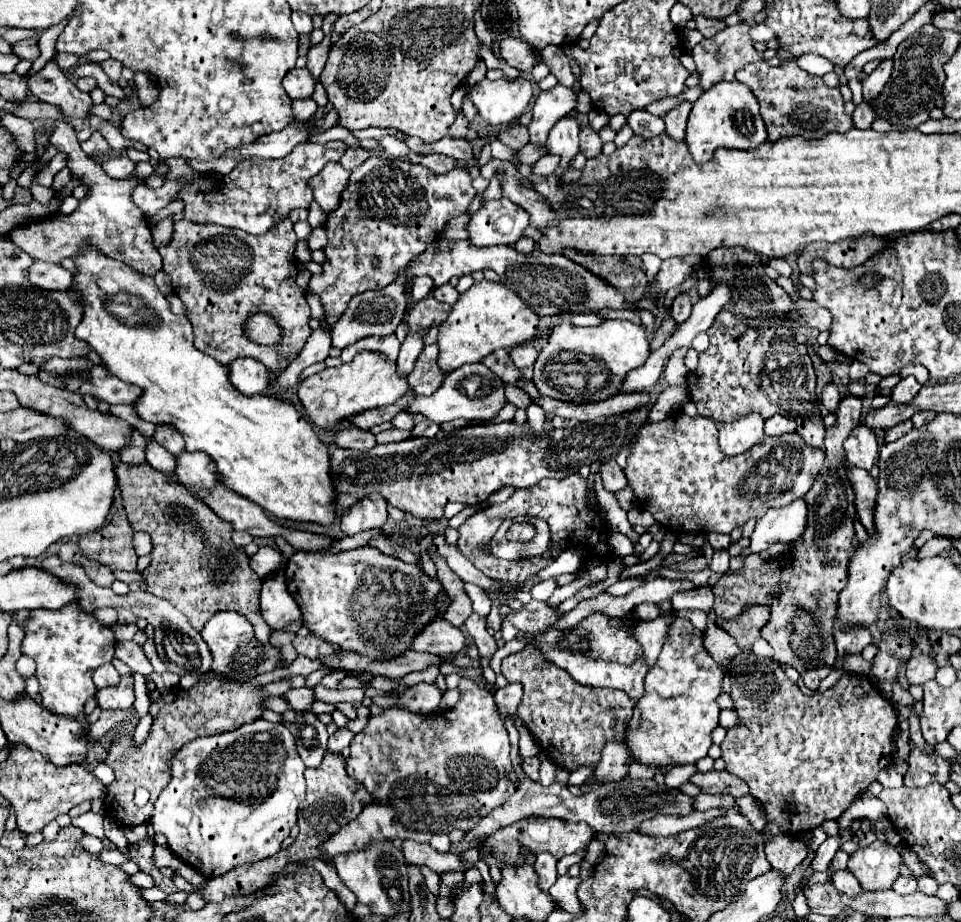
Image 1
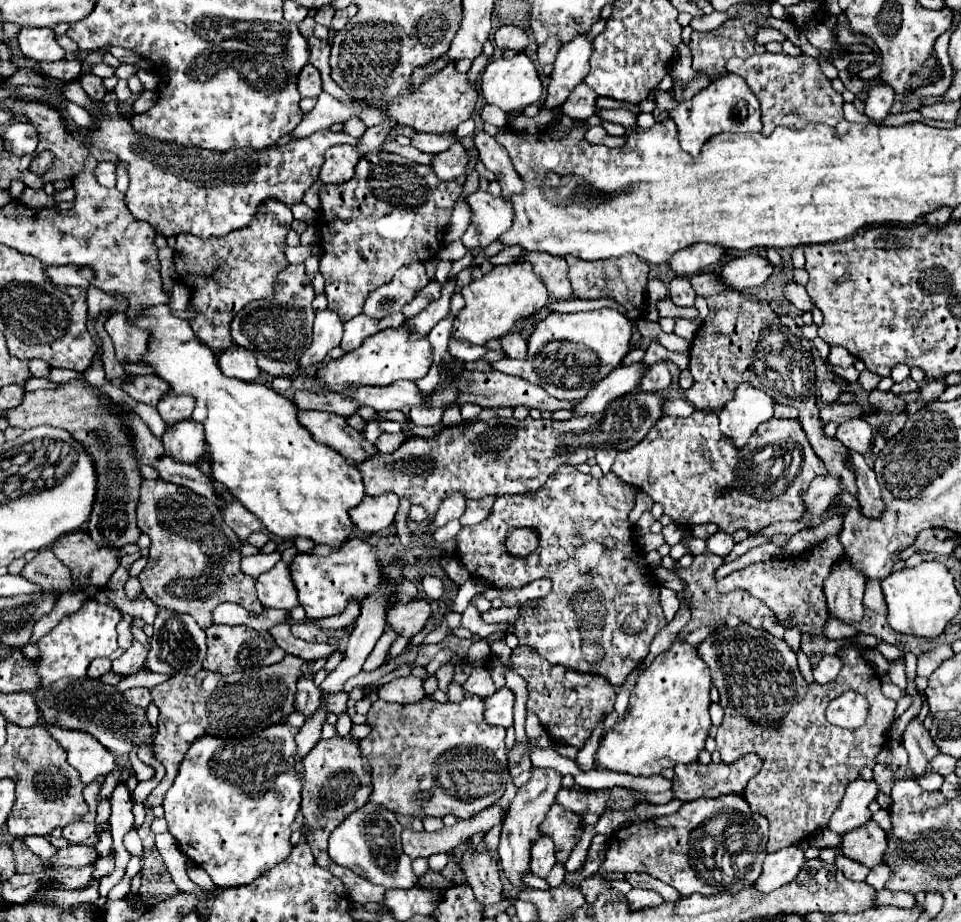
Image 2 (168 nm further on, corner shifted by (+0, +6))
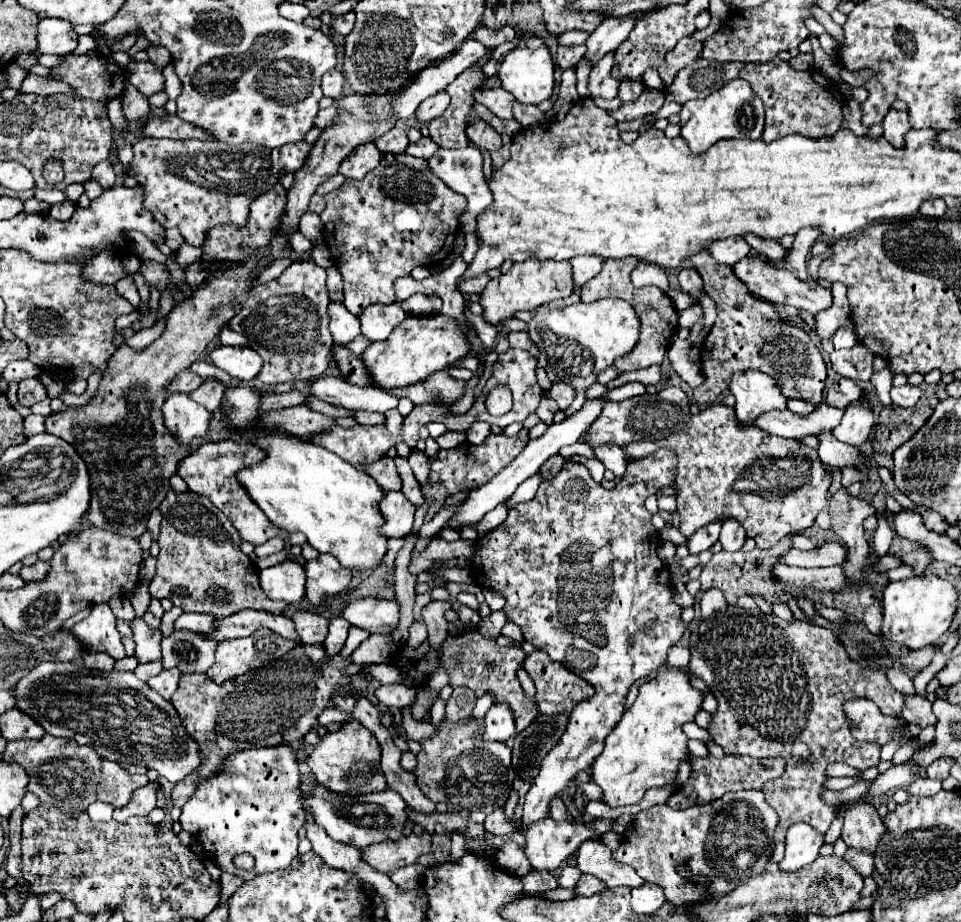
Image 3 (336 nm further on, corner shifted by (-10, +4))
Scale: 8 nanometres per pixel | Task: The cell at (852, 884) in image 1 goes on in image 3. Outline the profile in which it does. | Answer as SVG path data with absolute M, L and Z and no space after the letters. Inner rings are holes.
M848 849L844 853L844 859L862 875L862 877L870 877L874 871L874 859L868 851L858 851L858 849Z

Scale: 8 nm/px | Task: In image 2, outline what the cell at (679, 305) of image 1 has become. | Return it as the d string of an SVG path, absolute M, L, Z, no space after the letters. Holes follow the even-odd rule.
M676 277L672 283L670 283L670 299L678 305L678 307L690 307L694 305L694 289L690 285L690 279L688 277Z

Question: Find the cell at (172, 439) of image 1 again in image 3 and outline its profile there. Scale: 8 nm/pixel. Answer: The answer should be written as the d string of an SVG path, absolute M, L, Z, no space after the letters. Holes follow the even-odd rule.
M206 379L196 391L190 393L190 399L194 399L196 403L204 405L210 413L214 413L224 399L224 385L216 379Z

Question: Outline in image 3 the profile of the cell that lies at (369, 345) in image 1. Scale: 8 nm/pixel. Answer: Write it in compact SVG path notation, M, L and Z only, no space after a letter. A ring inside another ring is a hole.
M374 303L366 307L358 315L358 319L362 323L362 335L366 335L372 341L382 341L392 333L392 329L398 323L402 323L402 319L406 319L406 313L400 307L400 303L390 303L390 305Z

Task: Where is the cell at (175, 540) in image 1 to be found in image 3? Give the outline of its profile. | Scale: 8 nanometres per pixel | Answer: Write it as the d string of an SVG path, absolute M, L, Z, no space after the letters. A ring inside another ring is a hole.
M170 489L166 493L166 499L160 503L160 511L162 511L162 523L160 523L160 535L158 535L160 553L156 557L158 559L156 575L150 583L152 597L156 599L168 597L174 605L182 607L184 611L204 613L216 619L234 615L242 609L256 609L256 611L268 611L278 615L288 607L284 601L272 601L264 595L258 581L258 569L252 565L250 557L240 551L242 539L238 531L232 527L230 519L210 503L210 499L202 495L194 495L192 491L176 493Z

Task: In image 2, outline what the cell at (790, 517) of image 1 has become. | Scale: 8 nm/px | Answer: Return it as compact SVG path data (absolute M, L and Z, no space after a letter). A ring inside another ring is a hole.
M816 477L808 491L802 495L802 505L804 505L804 517L800 519L800 523L816 529L824 519L822 515L826 513L828 505L830 505L830 499L842 489L840 485L840 479L836 477Z

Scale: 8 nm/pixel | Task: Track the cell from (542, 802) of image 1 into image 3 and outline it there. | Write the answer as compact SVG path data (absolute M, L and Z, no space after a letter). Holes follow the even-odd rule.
M412 833L410 837L402 837L398 841L372 843L370 847L362 849L362 861L366 861L372 869L388 875L394 869L416 863L422 853L430 851L430 845L432 837L428 833L422 837Z

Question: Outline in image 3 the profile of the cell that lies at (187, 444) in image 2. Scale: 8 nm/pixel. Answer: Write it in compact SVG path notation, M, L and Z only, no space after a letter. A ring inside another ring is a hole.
M172 393L166 397L162 405L164 425L168 431L184 445L188 445L194 437L206 437L210 413L194 403L188 393Z

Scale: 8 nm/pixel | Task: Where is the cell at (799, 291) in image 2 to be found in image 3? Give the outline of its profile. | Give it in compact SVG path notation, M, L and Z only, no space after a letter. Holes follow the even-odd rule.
M748 255L748 257L740 259L732 269L734 269L736 277L750 289L750 293L764 299L764 301L770 301L770 303L776 303L776 305L792 305L792 307L806 309L806 311L812 311L812 313L824 311L832 305L832 291L830 289L822 287L816 281L802 281L790 269L776 267L774 263L766 261L760 255Z

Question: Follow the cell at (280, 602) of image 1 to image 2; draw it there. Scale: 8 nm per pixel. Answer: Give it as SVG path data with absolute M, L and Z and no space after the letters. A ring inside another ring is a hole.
M284 561L276 563L270 571L262 573L256 581L258 599L264 607L290 611L298 605L296 587L292 585L292 577L288 573L288 565Z

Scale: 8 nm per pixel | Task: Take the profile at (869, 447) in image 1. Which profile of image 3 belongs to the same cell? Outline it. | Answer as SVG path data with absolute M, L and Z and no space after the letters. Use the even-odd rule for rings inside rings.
M860 399L848 403L840 425L832 433L836 435L836 439L858 447L870 439L872 429L874 429L874 411L870 407L864 407Z

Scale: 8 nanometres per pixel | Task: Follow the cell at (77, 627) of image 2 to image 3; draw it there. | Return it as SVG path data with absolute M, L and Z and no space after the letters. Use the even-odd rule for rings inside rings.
M108 603L94 605L92 613L72 627L72 633L88 645L88 651L106 651L114 659L122 659L126 655L120 633L116 631L116 617Z

